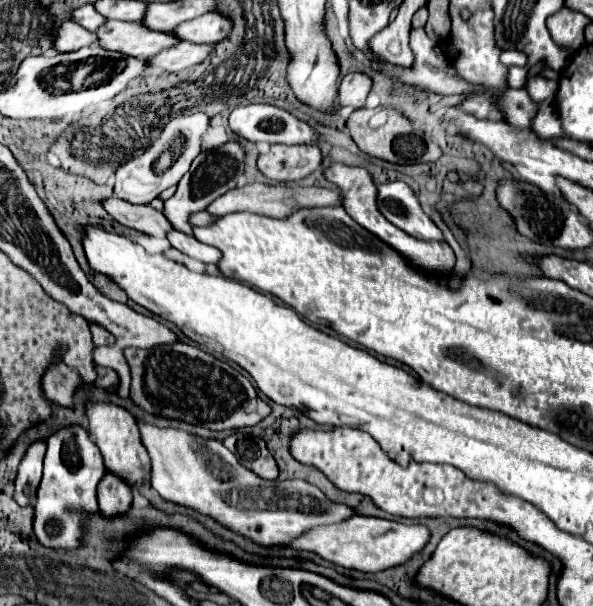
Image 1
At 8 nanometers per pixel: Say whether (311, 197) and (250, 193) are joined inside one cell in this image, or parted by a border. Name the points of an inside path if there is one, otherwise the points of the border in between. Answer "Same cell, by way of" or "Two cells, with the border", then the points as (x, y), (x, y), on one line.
Same cell, by way of (281, 192)

